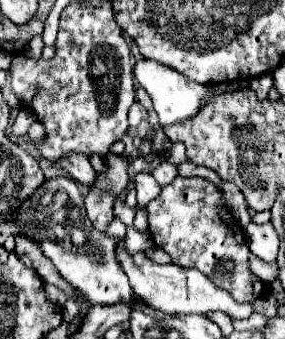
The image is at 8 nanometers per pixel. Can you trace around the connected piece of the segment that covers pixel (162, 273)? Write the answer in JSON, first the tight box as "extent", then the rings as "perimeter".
{"extent":[117,239,253,319],"perimeter":[[[119,239],[119,243],[117,243],[117,261],[119,261],[121,269],[125,271],[125,275],[129,277],[133,293],[137,297],[141,297],[153,309],[159,309],[165,313],[199,313],[199,315],[207,315],[209,311],[219,309],[235,319],[247,319],[253,313],[249,303],[245,303],[245,305],[235,303],[233,297],[225,289],[215,287],[197,269],[181,269],[173,263],[159,265],[159,263],[153,263],[151,259],[147,259],[145,253],[129,255],[129,251],[125,249],[125,239]]]}

